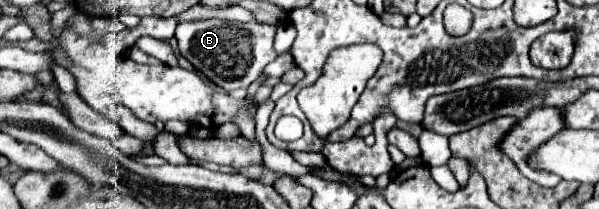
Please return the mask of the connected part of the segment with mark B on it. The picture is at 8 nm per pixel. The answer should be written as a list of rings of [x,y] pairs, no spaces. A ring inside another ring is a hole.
[[[209,18],[209,20],[181,22],[177,26],[175,38],[179,40],[179,52],[183,58],[187,58],[211,82],[231,92],[237,88],[247,88],[261,76],[263,68],[277,58],[277,52],[273,48],[275,30],[277,26],[271,24],[259,24],[259,22],[243,24],[221,18]]]

